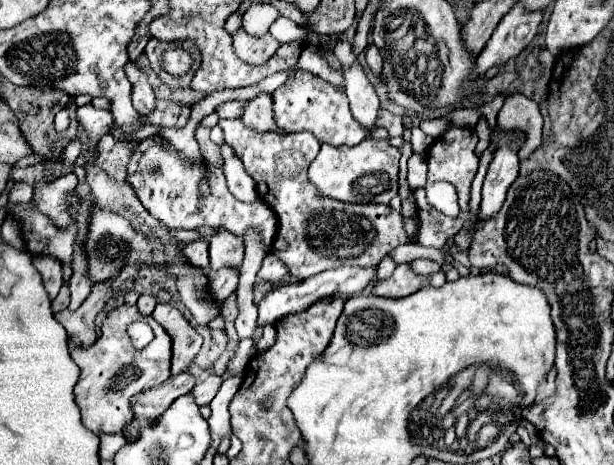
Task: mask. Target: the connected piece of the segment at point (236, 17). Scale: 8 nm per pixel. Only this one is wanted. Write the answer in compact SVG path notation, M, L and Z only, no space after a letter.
M234 12L232 16L226 18L224 30L226 30L230 36L234 36L234 34L240 30L240 26L242 26L242 14L240 14L240 12Z

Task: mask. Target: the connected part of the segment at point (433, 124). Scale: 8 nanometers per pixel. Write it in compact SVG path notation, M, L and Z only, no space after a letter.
M446 117L427 119L420 122L421 130L432 138L437 138L450 126L453 126L453 122Z

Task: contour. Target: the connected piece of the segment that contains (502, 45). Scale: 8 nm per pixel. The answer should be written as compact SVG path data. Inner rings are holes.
M516 2L478 54L478 74L486 74L488 68L506 64L520 54L538 34L542 16L544 10L528 10L522 2Z

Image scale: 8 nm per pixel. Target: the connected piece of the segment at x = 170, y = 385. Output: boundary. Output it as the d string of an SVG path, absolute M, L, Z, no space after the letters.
M188 372L178 374L178 378L170 378L154 390L146 390L146 394L138 394L134 398L134 414L136 418L158 418L162 412L182 394L188 394L196 384L196 378Z

